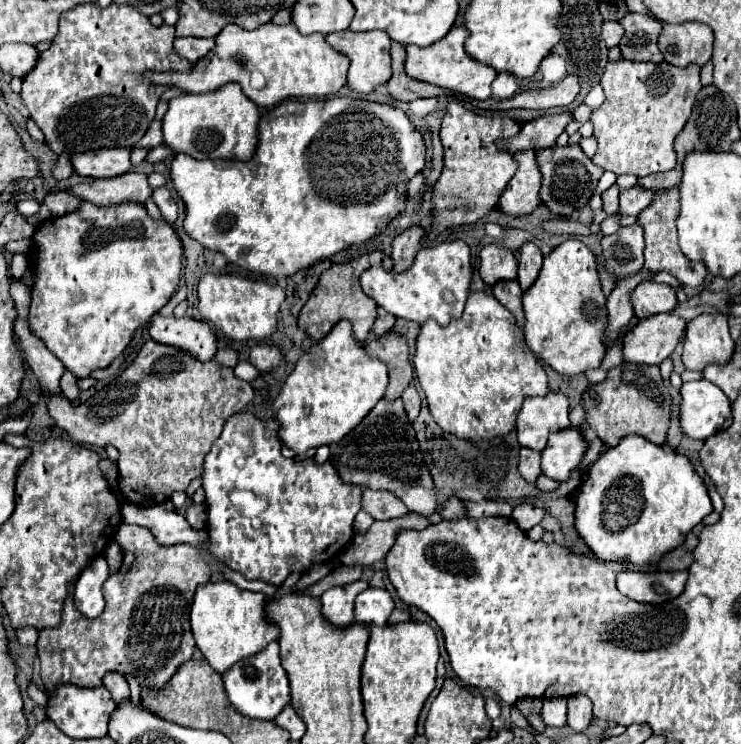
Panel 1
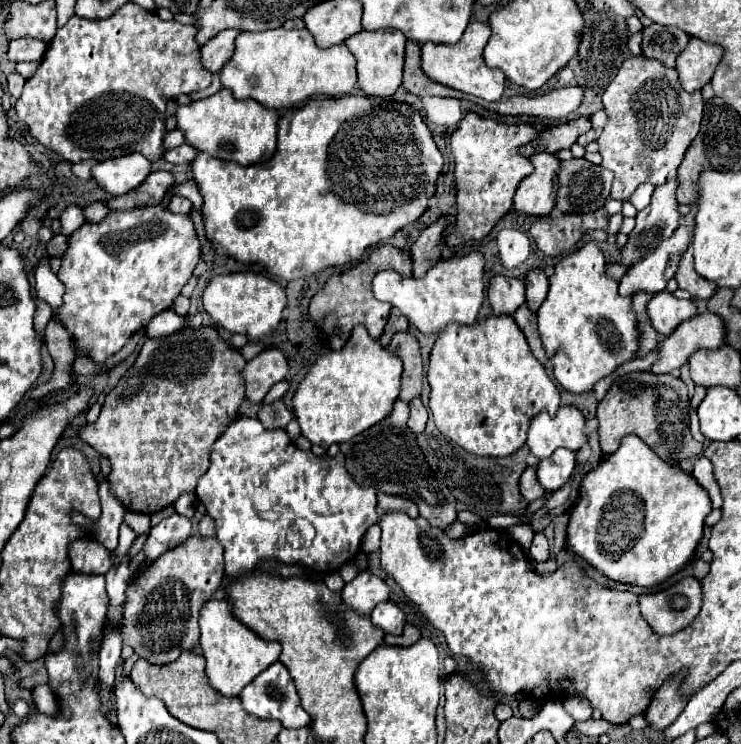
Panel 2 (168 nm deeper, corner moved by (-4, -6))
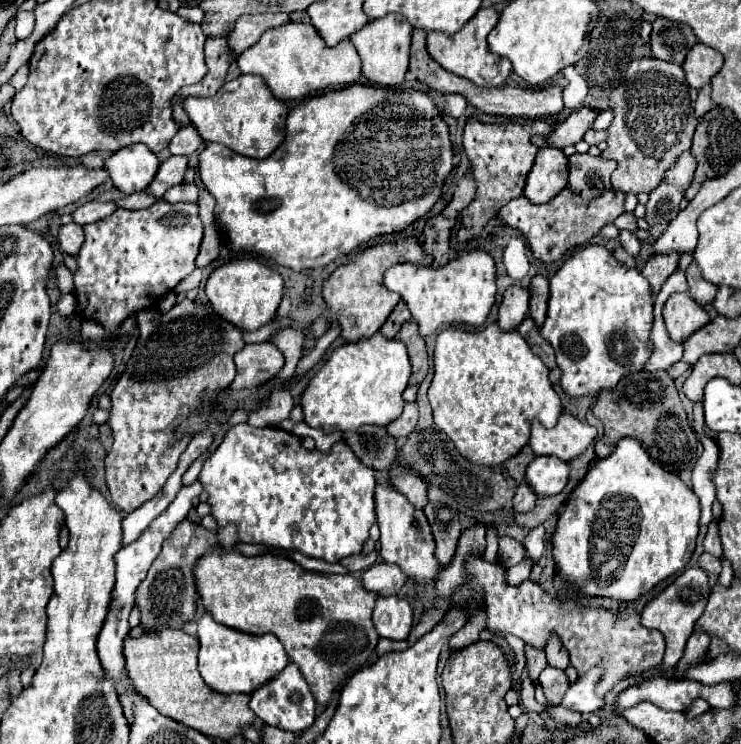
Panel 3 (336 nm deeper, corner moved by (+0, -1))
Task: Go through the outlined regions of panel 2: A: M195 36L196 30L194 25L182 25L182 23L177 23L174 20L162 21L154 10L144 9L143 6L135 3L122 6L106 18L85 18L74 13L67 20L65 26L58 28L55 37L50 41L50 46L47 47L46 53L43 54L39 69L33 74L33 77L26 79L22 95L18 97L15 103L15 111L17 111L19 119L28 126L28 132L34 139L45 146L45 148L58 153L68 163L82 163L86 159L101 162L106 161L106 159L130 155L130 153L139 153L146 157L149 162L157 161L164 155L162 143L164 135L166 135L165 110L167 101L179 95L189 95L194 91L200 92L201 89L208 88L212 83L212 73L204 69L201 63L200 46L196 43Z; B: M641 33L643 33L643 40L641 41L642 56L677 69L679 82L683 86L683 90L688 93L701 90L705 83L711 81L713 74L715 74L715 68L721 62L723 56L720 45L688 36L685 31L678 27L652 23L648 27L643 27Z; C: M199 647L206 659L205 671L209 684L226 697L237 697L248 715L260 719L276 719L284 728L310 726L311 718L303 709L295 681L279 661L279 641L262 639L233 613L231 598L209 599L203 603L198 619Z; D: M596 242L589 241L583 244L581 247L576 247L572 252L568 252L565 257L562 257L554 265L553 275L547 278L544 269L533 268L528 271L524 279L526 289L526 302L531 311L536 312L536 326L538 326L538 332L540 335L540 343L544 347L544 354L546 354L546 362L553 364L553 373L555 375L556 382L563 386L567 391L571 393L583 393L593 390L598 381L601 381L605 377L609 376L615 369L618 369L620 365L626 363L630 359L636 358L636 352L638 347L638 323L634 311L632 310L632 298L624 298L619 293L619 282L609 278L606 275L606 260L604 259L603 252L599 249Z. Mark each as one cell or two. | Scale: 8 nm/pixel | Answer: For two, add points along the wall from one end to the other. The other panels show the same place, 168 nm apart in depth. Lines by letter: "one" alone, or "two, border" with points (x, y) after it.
A: one
B: two, border (690, 36), (676, 56), (674, 67)
C: two, border (278, 660), (275, 660), (261, 670), (238, 693), (239, 695)
D: two, border (548, 279), (547, 292), (537, 311)

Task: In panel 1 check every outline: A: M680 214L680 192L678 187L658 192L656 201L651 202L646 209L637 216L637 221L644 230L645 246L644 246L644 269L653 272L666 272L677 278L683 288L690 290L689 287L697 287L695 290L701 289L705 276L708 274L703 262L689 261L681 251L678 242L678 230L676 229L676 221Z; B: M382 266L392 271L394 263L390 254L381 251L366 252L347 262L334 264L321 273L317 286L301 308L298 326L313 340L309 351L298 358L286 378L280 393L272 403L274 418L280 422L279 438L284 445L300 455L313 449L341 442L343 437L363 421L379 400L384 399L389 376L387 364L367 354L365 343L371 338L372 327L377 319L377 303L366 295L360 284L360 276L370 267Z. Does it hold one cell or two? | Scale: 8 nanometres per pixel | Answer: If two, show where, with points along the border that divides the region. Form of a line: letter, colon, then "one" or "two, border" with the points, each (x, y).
A: one
B: two, border (313, 342), (321, 340), (344, 317), (351, 323), (353, 336), (364, 343)

